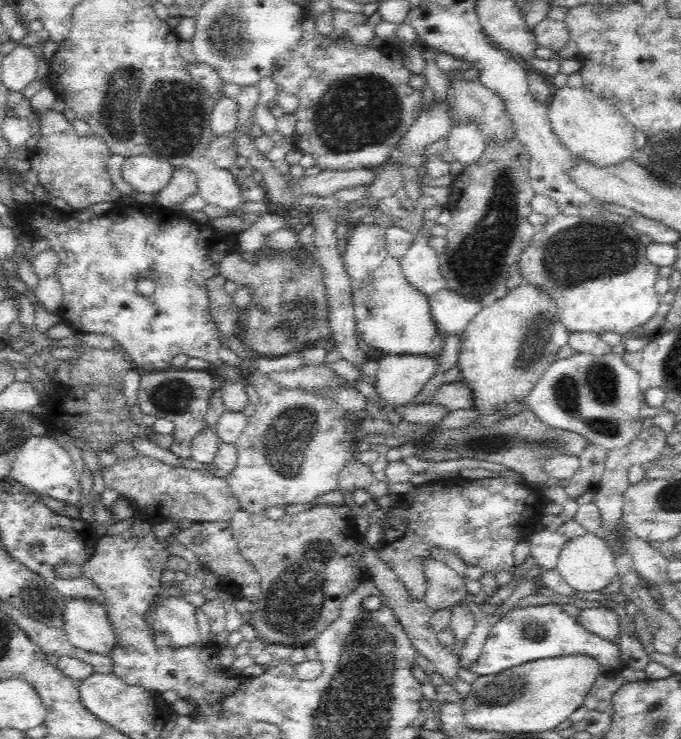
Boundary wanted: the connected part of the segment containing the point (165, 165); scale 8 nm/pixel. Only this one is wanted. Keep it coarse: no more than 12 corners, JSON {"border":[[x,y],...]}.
{"border":[[140,153],[124,158],[120,174],[135,194],[155,196],[173,166]]}

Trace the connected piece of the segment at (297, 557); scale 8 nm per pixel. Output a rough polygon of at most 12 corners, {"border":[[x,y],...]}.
{"border":[[336,505],[236,511],[260,577],[249,624],[312,644],[362,580],[364,534]]}

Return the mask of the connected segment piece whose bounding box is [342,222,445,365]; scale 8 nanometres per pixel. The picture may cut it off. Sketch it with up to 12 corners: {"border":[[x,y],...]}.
{"border":[[353,225],[342,250],[358,338],[440,364],[429,296],[389,252]]}

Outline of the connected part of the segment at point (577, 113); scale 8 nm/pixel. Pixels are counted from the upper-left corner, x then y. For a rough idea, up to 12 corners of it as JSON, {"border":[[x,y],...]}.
{"border":[[583,86],[554,89],[556,137],[580,161],[630,160],[636,129]]}

